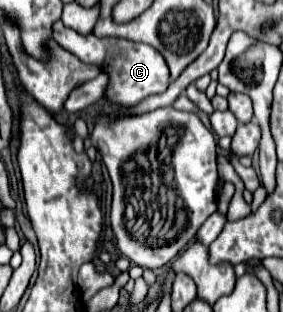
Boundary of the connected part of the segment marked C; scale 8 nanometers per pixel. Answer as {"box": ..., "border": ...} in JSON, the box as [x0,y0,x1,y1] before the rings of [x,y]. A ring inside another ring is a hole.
{"box":[52,21,170,107],"border":[[[62,21],[54,23],[52,35],[60,47],[64,47],[70,53],[74,53],[76,57],[80,57],[80,61],[98,63],[102,67],[102,71],[106,71],[110,75],[110,87],[108,87],[106,99],[114,105],[134,107],[148,95],[164,93],[170,85],[168,65],[166,65],[164,57],[160,55],[160,51],[156,51],[152,45],[128,41],[122,37],[96,37],[92,33],[82,35],[82,33],[76,33],[74,29],[64,27]]]}

